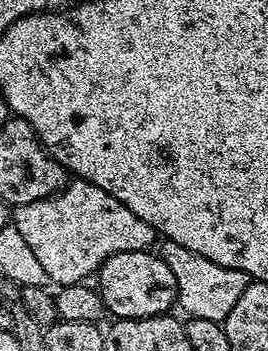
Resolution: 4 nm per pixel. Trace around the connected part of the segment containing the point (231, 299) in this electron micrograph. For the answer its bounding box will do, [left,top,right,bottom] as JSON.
[161,240,249,323]

